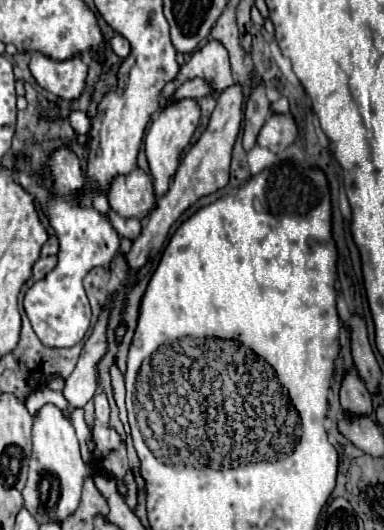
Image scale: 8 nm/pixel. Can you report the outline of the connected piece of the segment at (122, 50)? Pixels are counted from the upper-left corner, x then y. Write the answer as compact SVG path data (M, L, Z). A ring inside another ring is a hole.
M114 36L112 38L112 50L120 56L120 58L126 58L130 54L130 42L124 38L124 36Z

